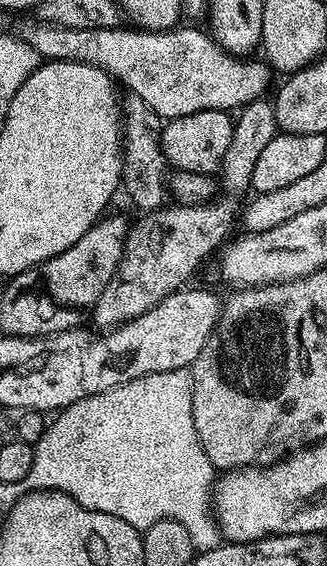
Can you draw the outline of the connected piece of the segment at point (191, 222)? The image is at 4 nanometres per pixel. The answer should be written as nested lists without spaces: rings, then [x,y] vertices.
[[[218,196],[213,201],[204,202],[198,206],[169,204],[160,210],[142,213],[141,219],[130,225],[129,234],[125,238],[125,254],[121,257],[121,263],[115,276],[111,276],[107,288],[103,288],[103,296],[99,296],[99,300],[93,305],[91,322],[93,318],[94,324],[92,323],[92,325],[94,327],[101,326],[97,328],[122,326],[124,322],[135,320],[135,316],[143,316],[143,312],[155,308],[155,304],[159,304],[159,300],[182,289],[188,283],[185,281],[200,268],[201,261],[208,254],[216,255],[222,249],[223,243],[230,237],[229,229],[233,226],[233,213],[236,210],[238,213],[239,202],[237,206],[235,199]]]

